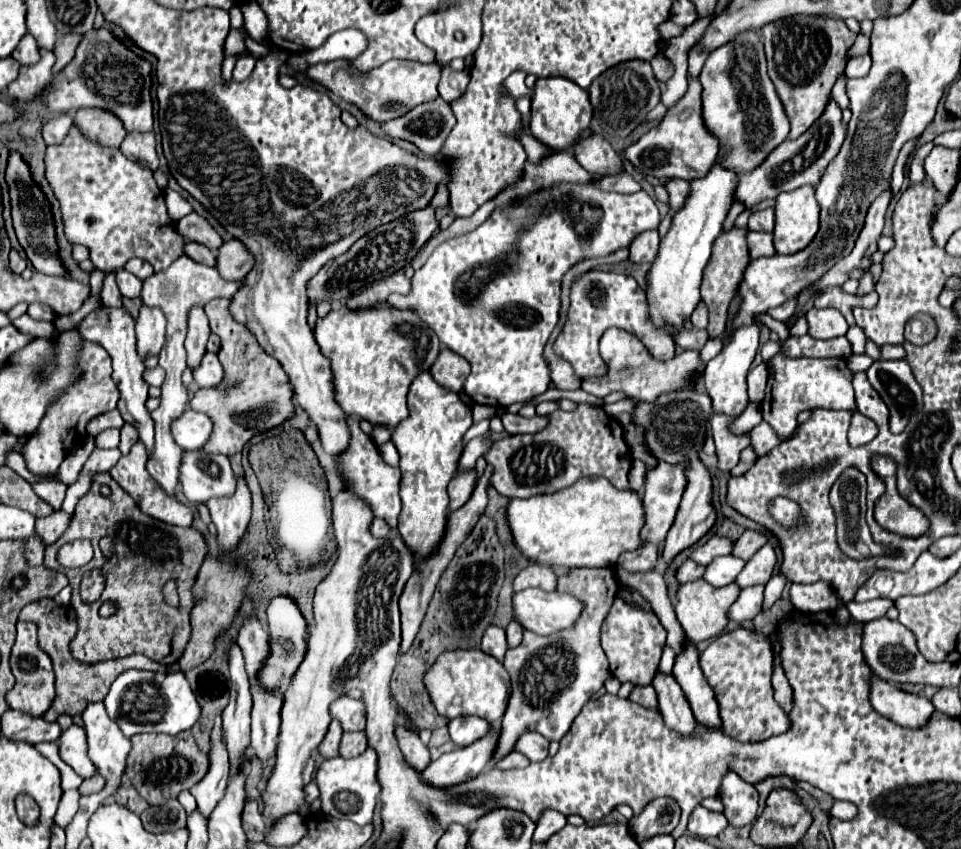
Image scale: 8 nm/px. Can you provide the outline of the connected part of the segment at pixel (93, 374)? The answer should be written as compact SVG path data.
M82 340L82 348L78 352L76 364L80 364L78 366L80 368L80 380L68 384L68 388L64 388L64 392L48 404L48 410L46 410L44 418L40 420L40 426L28 436L28 440L22 448L22 458L26 462L26 468L36 476L50 476L48 480L32 484L32 490L42 500L52 504L54 510L60 510L68 486L64 482L52 478L52 476L58 472L66 454L76 448L76 442L82 442L86 438L86 424L94 416L100 416L104 412L114 410L118 406L118 400L120 400L120 390L118 390L116 382L112 380L110 356L100 344L90 342L90 340Z

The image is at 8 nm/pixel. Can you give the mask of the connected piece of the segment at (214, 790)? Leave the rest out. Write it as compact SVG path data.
M222 714L216 716L214 726L210 730L210 752L208 752L208 772L204 778L190 788L190 794L196 798L200 812L204 816L210 816L212 808L222 800L228 774L230 774L230 762L228 762L228 750L224 744L224 728L222 728Z

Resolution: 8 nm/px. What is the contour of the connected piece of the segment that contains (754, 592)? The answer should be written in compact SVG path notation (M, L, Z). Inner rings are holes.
M750 586L744 588L738 596L738 600L730 606L728 610L728 620L742 624L746 620L752 620L760 610L762 610L762 600L764 600L764 586Z

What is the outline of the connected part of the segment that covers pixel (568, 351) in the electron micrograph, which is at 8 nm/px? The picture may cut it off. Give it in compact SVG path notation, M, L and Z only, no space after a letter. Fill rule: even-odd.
M600 270L584 272L572 282L570 308L566 314L564 328L552 346L554 354L570 362L576 376L582 380L590 376L604 376L608 372L608 364L602 360L598 352L598 342L600 336L612 326L638 336L646 346L646 350L652 354L652 358L656 360L674 358L672 340L668 340L668 336L660 336L660 332L656 332L652 324L648 324L648 302L638 282L624 274L600 272Z

